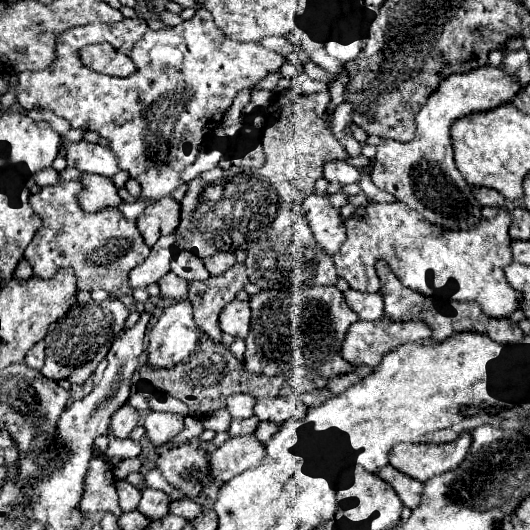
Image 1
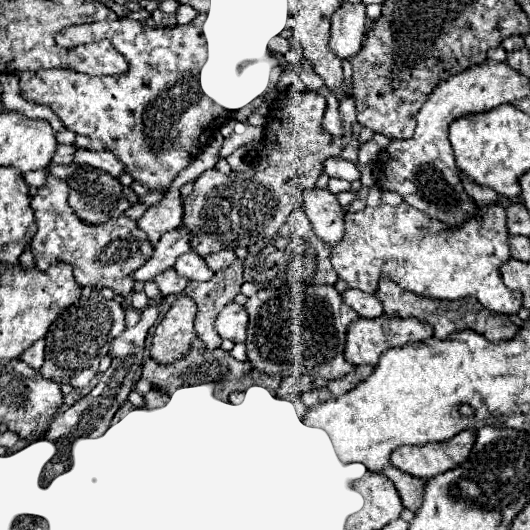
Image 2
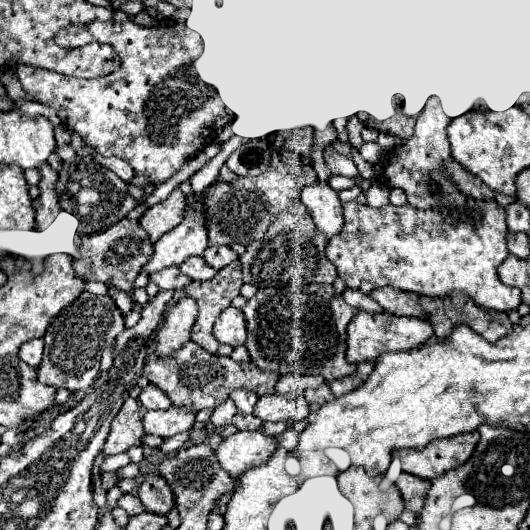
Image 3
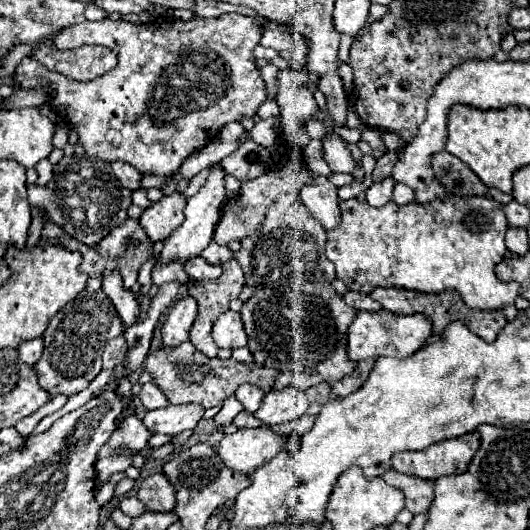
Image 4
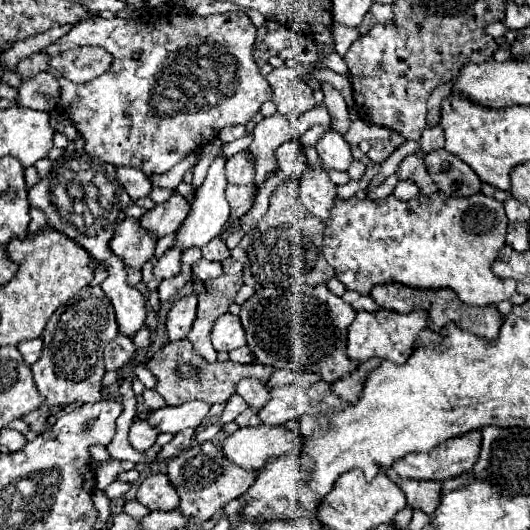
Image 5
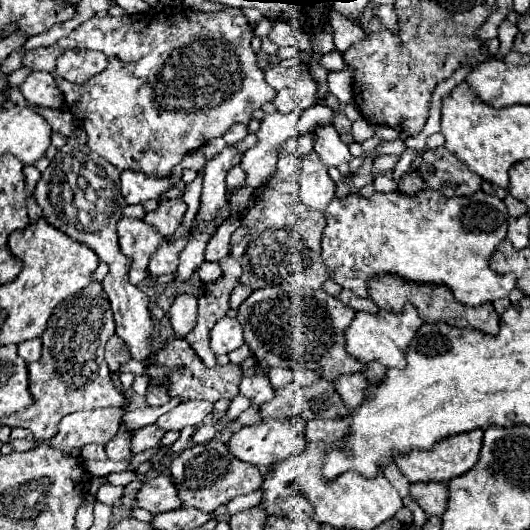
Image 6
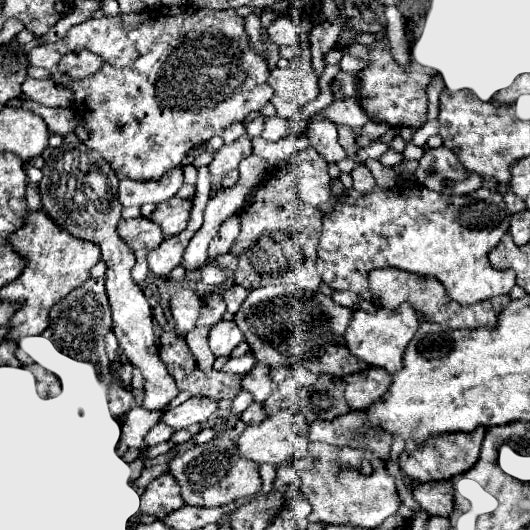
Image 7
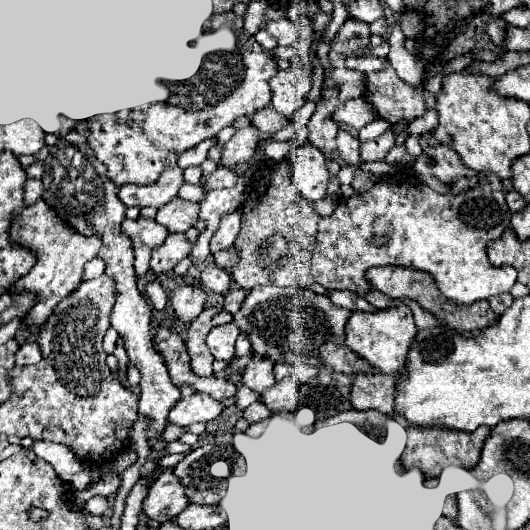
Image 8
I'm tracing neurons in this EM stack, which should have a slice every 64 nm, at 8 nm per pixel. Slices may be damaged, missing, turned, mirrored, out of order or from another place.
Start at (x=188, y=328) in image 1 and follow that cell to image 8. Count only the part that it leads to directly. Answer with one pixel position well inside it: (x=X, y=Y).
(x=189, y=301)

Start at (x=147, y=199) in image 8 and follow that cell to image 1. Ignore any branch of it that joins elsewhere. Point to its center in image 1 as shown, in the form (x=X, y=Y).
(x=96, y=159)

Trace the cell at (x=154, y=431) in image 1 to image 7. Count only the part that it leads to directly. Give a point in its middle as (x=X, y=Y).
(x=198, y=410)

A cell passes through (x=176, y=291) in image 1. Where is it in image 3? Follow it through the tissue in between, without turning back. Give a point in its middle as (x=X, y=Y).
(x=166, y=279)

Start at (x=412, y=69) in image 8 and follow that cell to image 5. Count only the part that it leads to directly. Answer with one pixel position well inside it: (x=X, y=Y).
(x=382, y=13)

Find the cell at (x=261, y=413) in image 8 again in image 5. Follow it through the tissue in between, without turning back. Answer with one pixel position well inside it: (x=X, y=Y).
(x=249, y=418)

